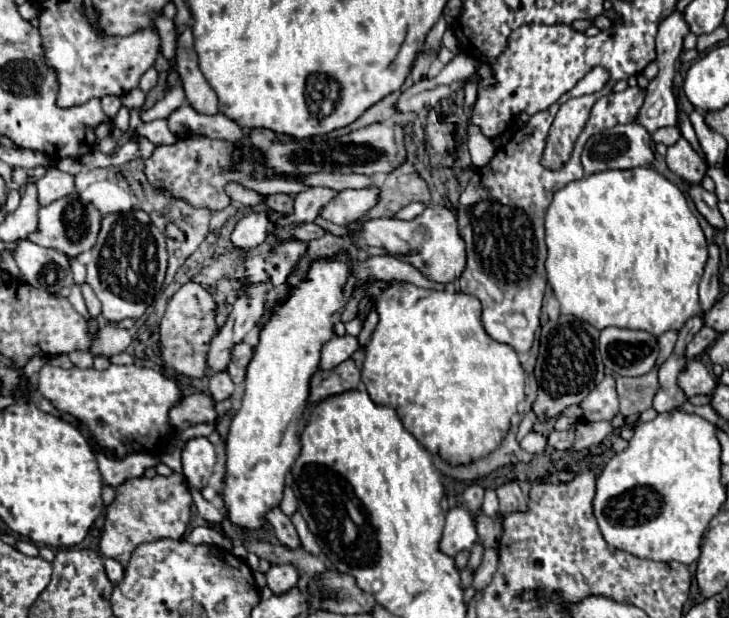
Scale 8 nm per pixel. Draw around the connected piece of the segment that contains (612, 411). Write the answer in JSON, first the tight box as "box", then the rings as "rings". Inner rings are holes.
{"box":[581,376,619,420],"rings":[[[605,376],[591,394],[581,402],[585,420],[611,420],[619,410],[619,399],[613,376]]]}

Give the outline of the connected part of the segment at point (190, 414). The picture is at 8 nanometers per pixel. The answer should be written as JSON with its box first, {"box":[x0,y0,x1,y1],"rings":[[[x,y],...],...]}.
{"box":[169,394,217,432],"rings":[[[191,394],[185,396],[169,414],[171,426],[181,432],[195,424],[215,424],[217,422],[217,410],[215,402],[207,394]]]}

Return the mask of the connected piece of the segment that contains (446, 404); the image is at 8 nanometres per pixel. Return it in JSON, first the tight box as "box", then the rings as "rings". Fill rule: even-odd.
{"box":[361,280,525,464],"rings":[[[389,280],[385,282],[387,288],[379,290],[379,294],[373,298],[375,300],[375,310],[379,314],[379,322],[371,334],[371,340],[369,344],[365,346],[365,360],[363,360],[363,372],[361,372],[361,380],[371,396],[371,400],[375,404],[383,404],[383,406],[391,406],[397,410],[405,430],[409,430],[417,442],[421,446],[425,446],[429,452],[437,452],[441,454],[443,460],[447,462],[453,462],[453,464],[465,464],[465,462],[471,462],[471,460],[477,460],[489,452],[493,452],[503,436],[507,434],[509,430],[509,420],[511,416],[517,412],[517,404],[525,398],[525,372],[521,368],[521,362],[519,362],[519,356],[517,352],[507,346],[507,344],[501,344],[501,342],[495,342],[485,330],[483,330],[483,324],[481,324],[481,302],[475,298],[475,296],[469,296],[469,294],[463,294],[463,292],[447,292],[447,290],[427,290],[427,288],[421,288],[421,286],[415,286],[407,280]]]}

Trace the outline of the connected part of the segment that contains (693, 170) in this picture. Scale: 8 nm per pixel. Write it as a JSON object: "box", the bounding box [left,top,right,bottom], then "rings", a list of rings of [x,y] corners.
{"box":[665,138,707,186],"rings":[[[681,138],[675,146],[671,146],[665,158],[667,158],[669,170],[675,176],[679,176],[683,182],[691,186],[701,186],[701,180],[707,174],[707,168],[703,160],[699,158],[699,154],[689,146],[685,138]]]}

